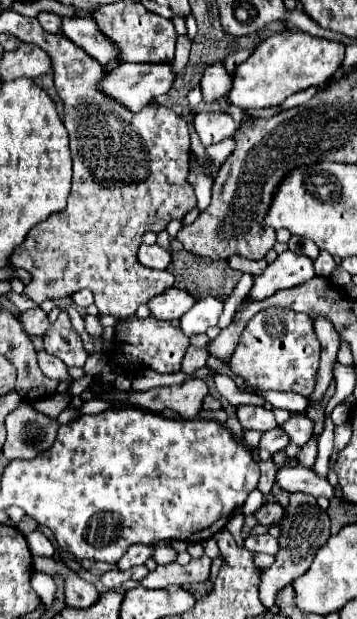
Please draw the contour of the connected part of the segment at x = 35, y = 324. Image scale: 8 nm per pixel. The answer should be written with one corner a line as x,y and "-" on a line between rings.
34,307
34,309
28,309
22,313
22,325
24,325
26,333
42,337
46,333
46,329
50,327
50,319
48,319
46,311
42,311
40,307

